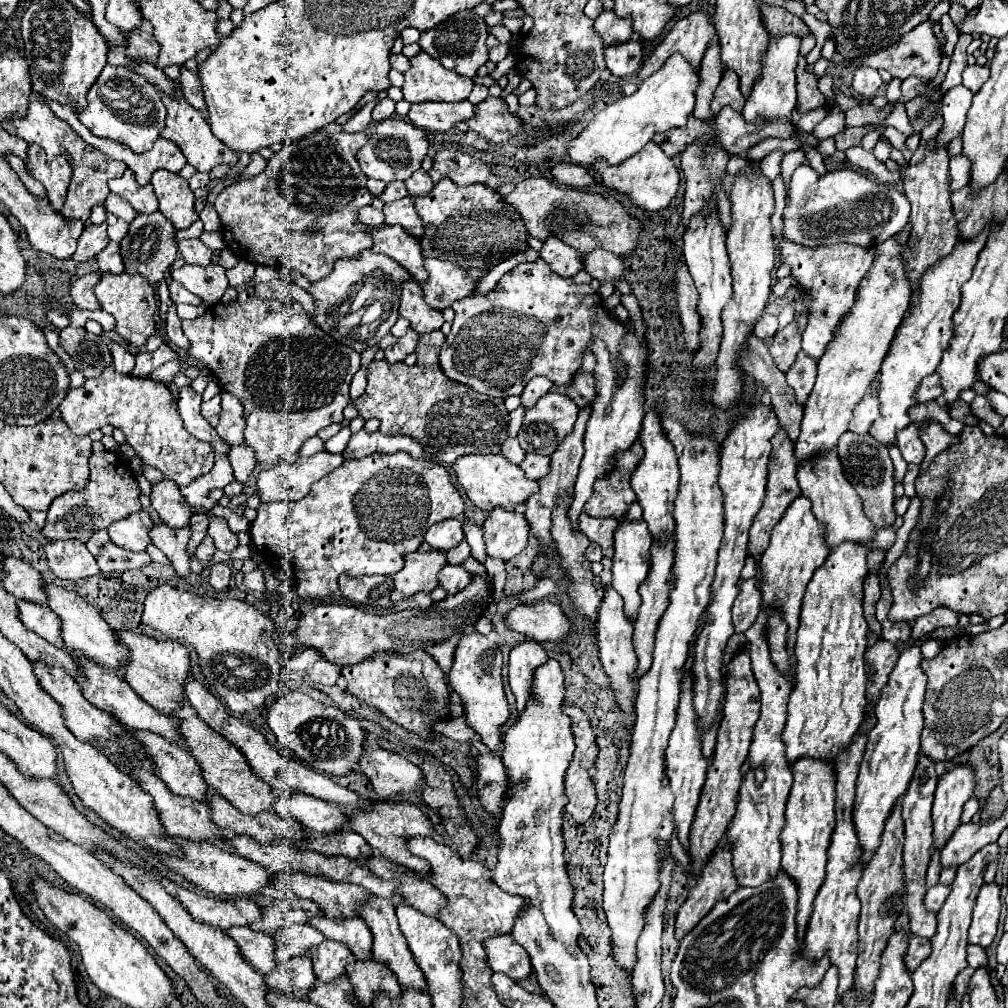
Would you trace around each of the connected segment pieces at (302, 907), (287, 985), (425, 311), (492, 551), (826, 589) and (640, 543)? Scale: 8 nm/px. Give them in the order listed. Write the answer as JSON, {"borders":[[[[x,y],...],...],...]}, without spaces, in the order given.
{"borders":[[[[281,899],[263,907],[263,919],[249,927],[253,931],[275,933],[277,929],[289,927],[295,923],[309,923],[315,917],[325,917],[325,913],[319,909],[317,903],[309,899]]],[[[293,957],[277,965],[277,971],[267,975],[267,985],[279,993],[293,993],[295,997],[307,997],[311,993],[317,975],[313,971],[311,957]]],[[[407,281],[401,285],[401,305],[399,315],[411,321],[411,327],[417,333],[431,333],[435,329],[441,329],[443,315],[437,309],[431,309],[423,301],[423,293],[415,281]]],[[[501,507],[493,509],[483,523],[487,555],[499,557],[503,561],[513,559],[521,549],[525,549],[529,539],[529,523],[521,513],[505,511]]],[[[857,543],[839,545],[807,585],[795,645],[797,687],[789,699],[789,717],[783,731],[789,763],[801,757],[835,759],[863,723],[863,709],[867,703],[863,659],[867,649],[867,621],[863,617],[861,591],[861,581],[867,575],[865,553],[865,547]]],[[[625,519],[619,521],[619,527],[615,531],[615,555],[613,555],[613,581],[611,587],[623,597],[625,601],[625,615],[627,619],[633,623],[637,619],[637,609],[641,607],[641,595],[639,595],[639,587],[641,581],[645,581],[645,577],[649,575],[649,563],[651,563],[651,543],[653,537],[647,531],[645,521],[637,521],[637,523],[629,523]]]]}

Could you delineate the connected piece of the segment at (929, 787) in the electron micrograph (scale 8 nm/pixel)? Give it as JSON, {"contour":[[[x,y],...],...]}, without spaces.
{"contour":[[[923,753],[917,759],[917,769],[913,773],[913,781],[909,783],[909,789],[905,791],[901,805],[903,805],[903,821],[905,821],[905,851],[903,851],[903,871],[905,871],[905,885],[907,885],[907,897],[905,905],[909,911],[911,931],[919,937],[933,937],[935,933],[935,913],[925,911],[923,897],[925,897],[925,871],[929,863],[929,849],[933,845],[933,825],[931,825],[931,805],[933,805],[933,793],[937,785],[937,773],[933,759],[925,757]]]}

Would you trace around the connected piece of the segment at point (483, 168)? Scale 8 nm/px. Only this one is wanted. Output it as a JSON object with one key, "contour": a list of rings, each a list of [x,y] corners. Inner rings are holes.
{"contour":[[[457,149],[439,151],[433,159],[433,167],[429,169],[429,177],[433,179],[433,183],[441,181],[443,177],[449,177],[459,185],[485,183],[489,173],[491,173],[489,165]]]}

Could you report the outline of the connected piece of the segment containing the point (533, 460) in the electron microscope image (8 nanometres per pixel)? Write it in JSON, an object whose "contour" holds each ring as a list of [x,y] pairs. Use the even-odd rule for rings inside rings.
{"contour":[[[527,453],[525,461],[521,463],[521,469],[529,479],[541,479],[545,473],[549,473],[549,457],[541,457],[537,453]]]}

